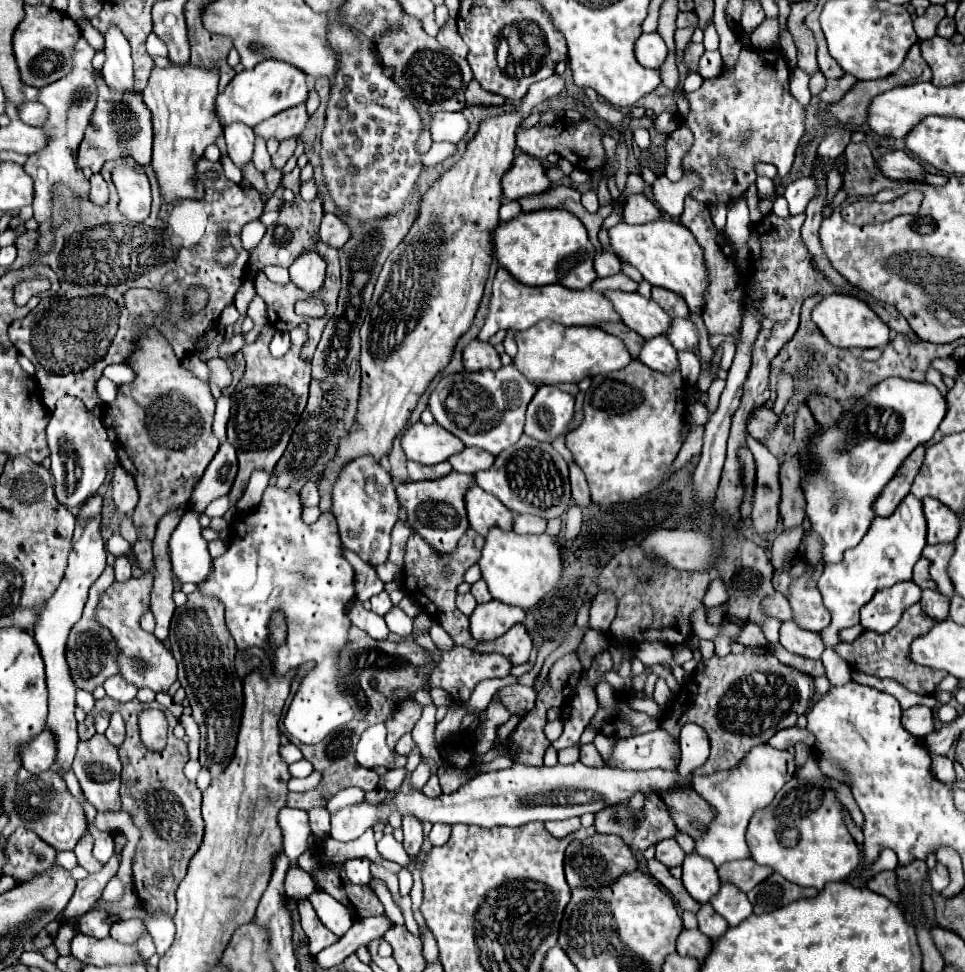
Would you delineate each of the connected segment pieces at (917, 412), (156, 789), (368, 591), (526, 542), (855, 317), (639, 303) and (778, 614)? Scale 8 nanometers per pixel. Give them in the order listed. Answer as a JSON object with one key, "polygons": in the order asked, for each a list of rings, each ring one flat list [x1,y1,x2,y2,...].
{"polygons":[[[884,379,884,383,876,383,876,387,872,387,872,391,868,391,868,395,856,399,850,403,850,407,844,409,842,417,832,425,832,427,820,427,818,433,814,433,806,445,806,455,808,455,808,463,804,463,800,459,800,467,802,467,802,493,804,493,804,499,806,499,806,505,804,505,804,513,806,513,806,519,810,521,810,529,822,539,822,557,826,563,836,563,842,559,842,553,850,547,856,547,862,537,866,535,872,519,874,519,874,511,872,511,872,503,880,497,880,493,884,491,884,487,890,483,890,479,896,475,896,471,900,469,900,465,906,461,906,457,918,447,918,445,924,445,926,441,932,439,932,435,936,433,938,425,942,423,946,415,946,399,940,395,940,391,930,385,930,383,916,383,916,381,906,381,906,379]],[[100,699,96,701,94,709,86,715,82,723,78,723,78,737,80,741,90,739,94,735,94,717,100,711,108,713,122,713,126,721,126,739,118,747,118,755,122,761,122,785,120,785,120,811,130,813,132,823,140,829,140,841,136,845,136,853,132,857,132,871,134,871,134,889,138,891,138,899,144,909,164,909,166,913,174,915,176,899,174,891,186,875,188,861,198,849,202,841,204,823,200,815,200,789,190,785,184,775,184,765,188,761,188,749,182,739,172,735,174,727,168,727,168,745,162,753,148,751,138,735,136,715,144,709,144,703,132,699,128,703,120,703,114,699]],[[342,547,342,553,344,553,344,557,352,563,352,567,354,567,354,571,356,571,356,599,358,601,368,601,374,593,380,593,382,589,384,589,384,583,376,577,376,571,370,567,370,565,366,565,356,553,352,553,350,549,346,549,346,547]],[[492,527,484,539,478,565,482,579,488,583,488,591,494,599,506,605,530,609,546,593,550,593,554,589,554,583,560,579,560,545,554,537,548,535,518,535,514,531]],[[828,295,812,309,812,321,826,339,844,349,868,349,868,347,884,347,890,341,890,327,860,299,848,295]],[[604,291,602,295,606,295,606,299,612,301,616,313,626,323,626,327,636,331,644,339,668,331,670,317,664,313,664,309,658,307,656,301,646,299,640,293,624,293,624,291]],[[780,593,772,595,772,597,766,597,762,601,762,609,768,617,776,617,780,621,788,621,792,619,792,609,790,609,790,603,786,597,782,597]]]}

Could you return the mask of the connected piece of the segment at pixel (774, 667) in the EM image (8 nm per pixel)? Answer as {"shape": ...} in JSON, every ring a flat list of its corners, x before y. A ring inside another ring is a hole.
{"shape":[[746,647,740,655,728,655,724,659,712,657,706,661,704,673,694,673,690,683,682,685,682,691,672,699,670,711,662,717,660,727,664,727,670,735,678,737,680,727,684,723,698,723,704,731,708,731,710,737,710,757,708,761,696,769,694,773,714,773,720,769,732,769,740,763,740,759,760,743,768,743,768,739,792,725,796,725,796,719,808,711,808,703,814,695,814,683,812,677,782,665,768,649,760,647]]}

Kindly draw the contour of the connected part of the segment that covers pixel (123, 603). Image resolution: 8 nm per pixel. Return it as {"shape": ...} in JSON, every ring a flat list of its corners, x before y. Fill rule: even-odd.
{"shape":[[146,573,138,579,128,579,126,583,114,583,100,599,100,607,96,609,96,619,110,629,118,647,120,647,120,673,128,683,136,687,150,687,155,693,168,692,177,680,177,662,172,659,168,647,156,639,152,633,146,633,140,627,140,617,150,609,150,593,152,593,154,575]]}

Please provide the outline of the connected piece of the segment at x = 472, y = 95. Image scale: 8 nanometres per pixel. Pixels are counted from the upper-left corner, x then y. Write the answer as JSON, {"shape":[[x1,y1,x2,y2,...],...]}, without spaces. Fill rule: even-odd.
{"shape":[[472,81,468,85,468,91,466,91,466,103,468,105,502,105,504,103,504,97,500,95,492,95,490,91,482,91,480,83]]}

